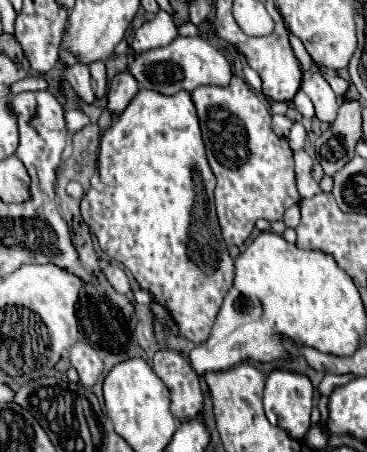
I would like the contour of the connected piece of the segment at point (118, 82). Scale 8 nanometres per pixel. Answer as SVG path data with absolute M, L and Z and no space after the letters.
M123 70L119 74L115 74L115 78L111 80L111 88L107 94L109 100L109 110L113 114L121 112L121 108L125 108L125 104L129 104L129 100L139 92L139 82L133 78L133 74L129 70Z

